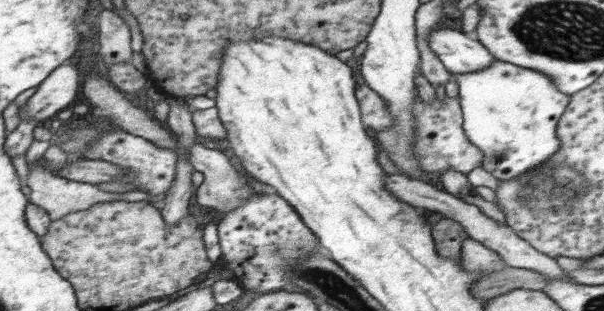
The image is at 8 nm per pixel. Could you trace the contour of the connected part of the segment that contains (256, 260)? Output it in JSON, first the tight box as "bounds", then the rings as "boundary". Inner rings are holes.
{"bounds":[219,191,322,295],"boundary":[[[272,191],[251,198],[243,207],[225,213],[219,222],[221,255],[227,261],[226,266],[232,268],[233,279],[240,287],[258,295],[292,289],[294,262],[306,258],[310,252],[322,250],[298,213]]]}

